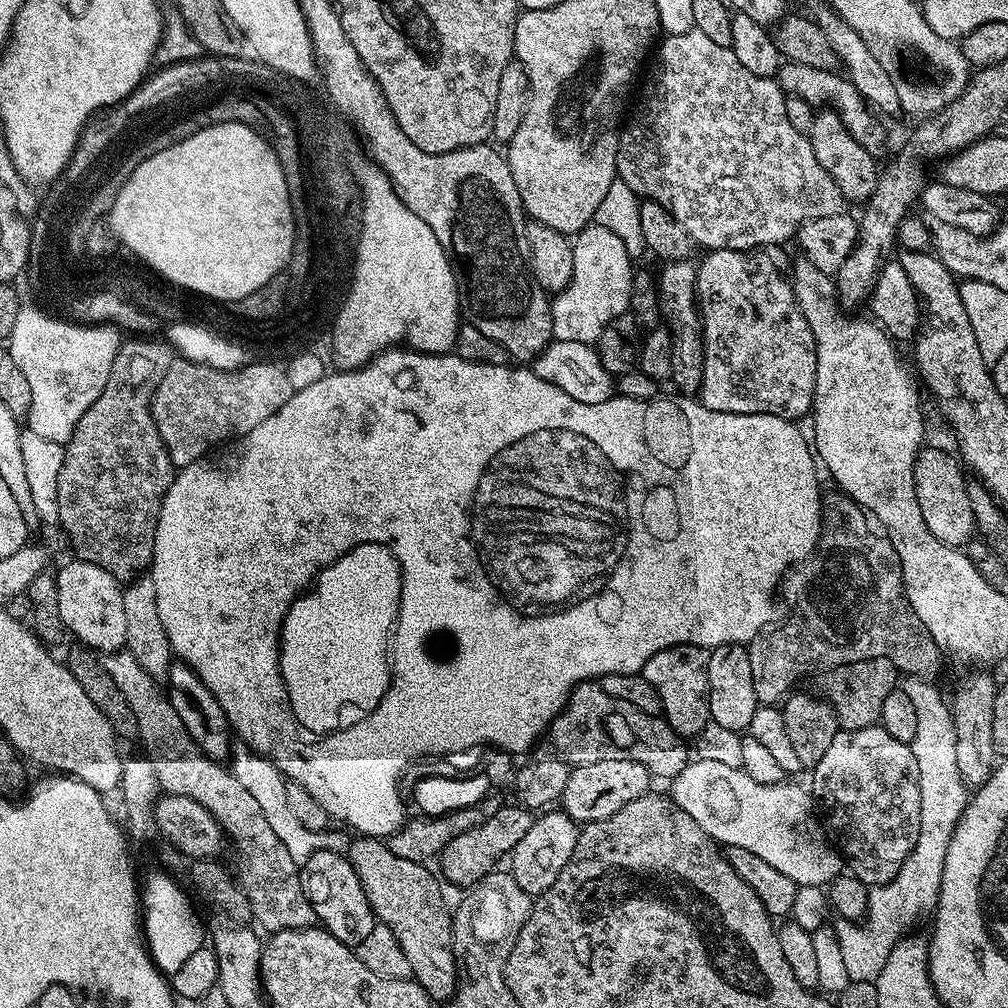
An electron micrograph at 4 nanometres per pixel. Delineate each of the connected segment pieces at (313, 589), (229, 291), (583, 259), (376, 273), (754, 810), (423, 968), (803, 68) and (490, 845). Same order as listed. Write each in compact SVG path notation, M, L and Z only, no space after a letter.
M360 544L321 570L311 587L301 592L290 606L280 627L280 673L294 718L305 733L331 734L345 727L344 711L348 707L352 707L356 714L367 714L382 702L392 681L392 665L382 664L390 660L382 660L378 654L374 656L374 664L370 664L372 660L364 650L364 640L368 642L370 638L364 636L364 628L360 628L362 610L358 610L358 592L400 592L401 586L400 563L391 547L386 544Z
M210 124L195 129L193 136L185 140L177 139L168 148L141 162L128 180L121 186L120 193L110 211L110 228L119 243L128 248L140 260L145 260L156 272L161 272L168 280L173 280L175 287L180 290L189 288L200 296L209 296L212 300L231 302L238 299L247 299L255 284L260 284L262 278L270 275L269 270L283 261L286 242L295 238L295 214L292 213L291 198L293 193L288 192L286 178L283 176L282 166L276 150L272 149L264 137L249 125L244 124Z
M595 222L575 233L572 249L572 281L551 297L552 334L557 340L595 345L604 327L614 322L614 318L629 311L633 292L634 260L628 255L622 238L618 238L614 230L606 230L606 226Z
M356 164L356 176L360 184L364 184L366 198L364 244L360 244L358 288L352 288L350 307L343 308L340 324L336 324L336 340L330 347L335 367L340 370L361 368L380 352L404 345L417 352L451 353L462 323L453 261L447 252L442 254L440 248L436 248L432 232L428 232L408 208L400 208L400 200L392 196L392 188L388 188L384 176L379 176L376 168Z
M696 758L672 778L668 794L716 843L750 850L798 886L825 887L843 873L843 856L828 842L811 793L788 783L756 782L743 768Z
M357 835L356 841L346 848L348 861L354 866L354 874L358 874L358 882L362 882L362 890L366 890L366 902L370 902L372 913L377 921L390 930L394 930L394 938L398 938L398 946L402 946L402 954L406 954L412 971L411 979L417 980L426 990L426 994L434 1002L449 1000L456 992L456 959L452 949L452 912L450 904L444 901L444 892L440 889L437 873L431 872L421 862L410 862L410 858L398 858L388 849L383 839L375 836Z
M785 61L780 65L776 81L785 95L798 96L816 108L823 106L832 108L842 118L843 125L859 145L874 157L882 155L881 153L886 148L886 130L879 122L880 118L875 114L871 105L845 75L837 71L819 70L814 66Z
M518 804L508 806L501 805L500 809L492 818L482 822L479 826L474 826L471 830L466 830L463 834L458 834L453 842L445 846L438 857L440 863L439 871L448 878L449 882L469 888L477 884L483 877L495 871L500 858L509 855L518 844L519 839L530 830L530 826L535 820L535 815L526 808Z

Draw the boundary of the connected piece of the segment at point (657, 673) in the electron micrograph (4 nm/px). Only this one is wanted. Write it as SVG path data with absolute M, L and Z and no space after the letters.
M675 644L666 650L658 650L646 662L643 676L646 682L658 690L658 698L662 698L662 715L669 726L685 738L695 738L712 719L710 714L710 678L708 677L708 652L693 644Z

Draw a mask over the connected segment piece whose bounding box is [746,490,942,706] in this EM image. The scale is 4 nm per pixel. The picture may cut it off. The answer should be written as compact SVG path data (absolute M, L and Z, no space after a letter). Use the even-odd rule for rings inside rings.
M832 490L829 496L827 493L822 504L820 541L816 544L816 551L808 559L799 561L791 573L793 576L788 584L788 596L792 599L792 617L773 632L765 630L753 635L746 644L750 654L750 674L754 674L757 705L779 705L785 699L796 672L806 671L811 664L847 666L870 658L887 658L896 667L897 673L912 678L932 680L939 674L941 650L904 597L898 554L892 550L891 544L881 537L880 541L864 525L864 519L864 509L843 492Z

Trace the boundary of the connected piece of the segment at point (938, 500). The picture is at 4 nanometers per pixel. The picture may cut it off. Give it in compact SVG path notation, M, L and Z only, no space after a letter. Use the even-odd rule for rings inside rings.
M921 448L914 462L914 482L918 506L922 509L922 518L926 518L926 526L930 526L930 534L934 534L938 542L964 546L972 535L977 535L978 529L968 493L969 481L964 480L965 469L953 453L952 456L940 448Z

